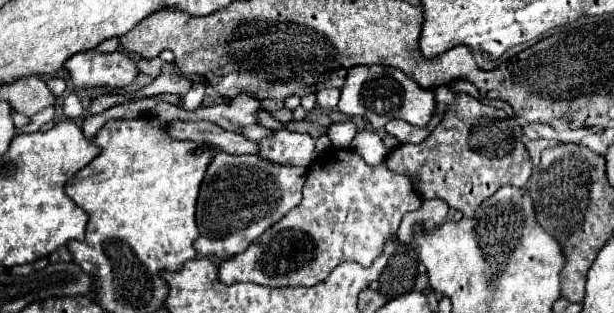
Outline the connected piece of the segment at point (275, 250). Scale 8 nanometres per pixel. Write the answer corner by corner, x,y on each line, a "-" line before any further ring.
329,149
329,151
321,153
321,155
313,161
313,165
309,167
309,171
307,171
307,183
305,183
305,187
303,187
303,199
301,199
301,203
299,203
297,207
293,207
287,217
283,217
279,223
275,223
275,227
269,227
269,229
263,233
263,239
261,239
261,241
251,243
251,247
247,247
247,251
243,251
243,253
239,253
239,255
235,255
235,257
223,261
221,267
219,267
219,279
221,279
223,283
245,283
245,281
249,281
249,283
271,285
271,287
285,287
285,285
293,285
293,287
299,287
299,285
301,285
301,287
313,287
313,285
325,281
327,275
329,275
339,263
343,263
343,261
355,261
355,263
359,263
359,265
363,265
363,267
369,267
369,265
383,253
387,239
397,237
397,229
399,229
399,223
401,223
403,215
405,215
407,211
419,209
419,207
421,207
421,199
419,199
417,193
413,191
409,177
399,175
399,173
393,173
385,163
371,167
371,165
367,165
367,163
363,161
363,157
361,157
359,153
355,153
355,151
351,151
351,149

